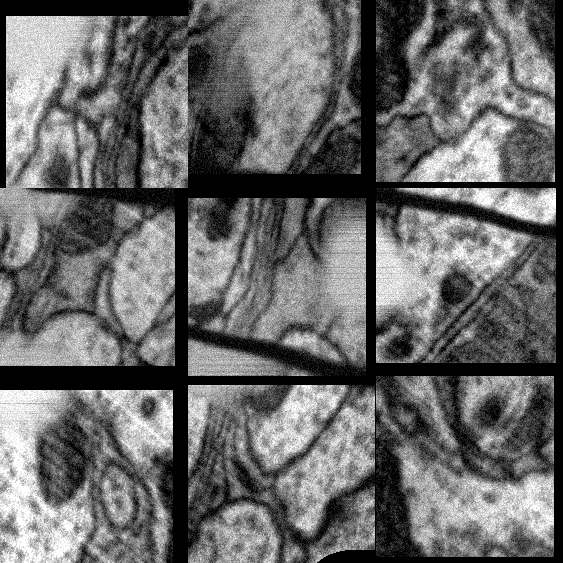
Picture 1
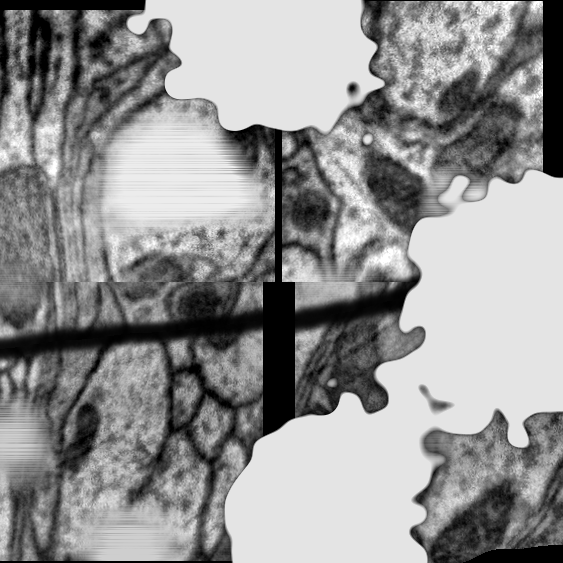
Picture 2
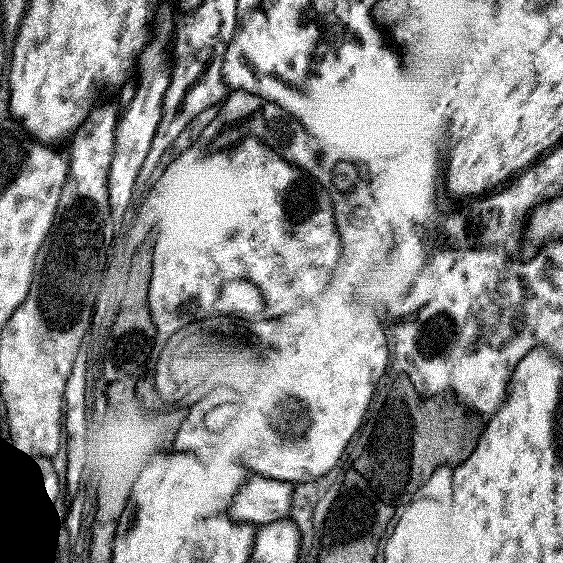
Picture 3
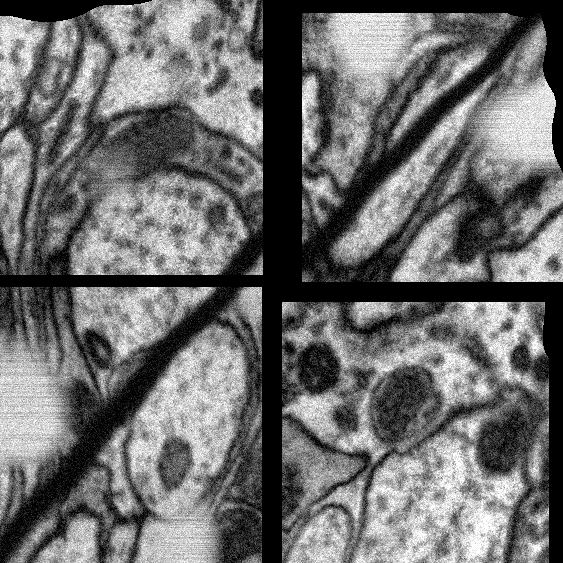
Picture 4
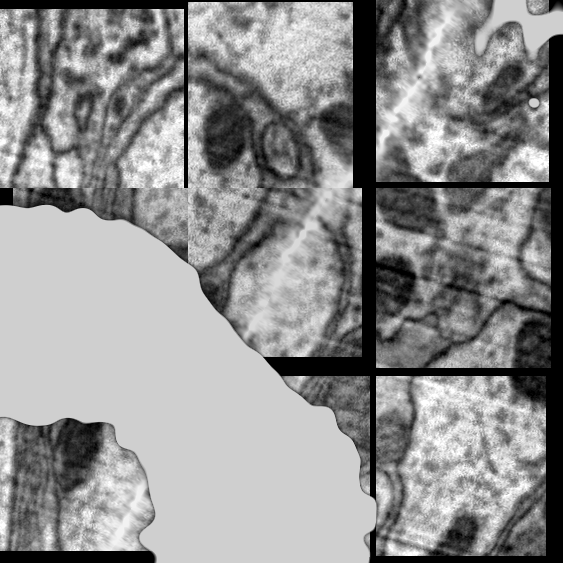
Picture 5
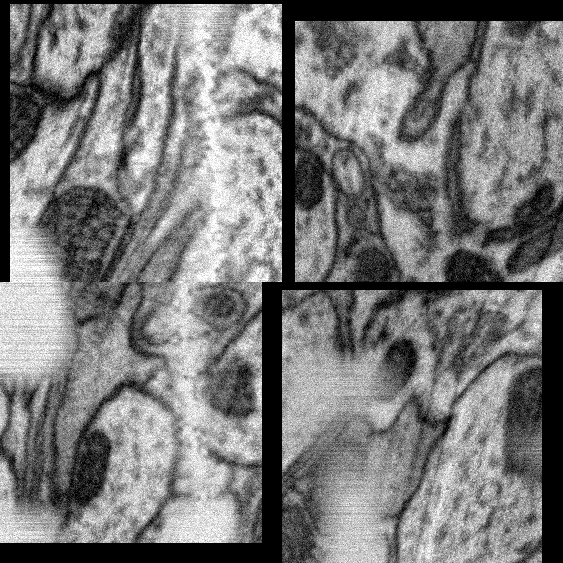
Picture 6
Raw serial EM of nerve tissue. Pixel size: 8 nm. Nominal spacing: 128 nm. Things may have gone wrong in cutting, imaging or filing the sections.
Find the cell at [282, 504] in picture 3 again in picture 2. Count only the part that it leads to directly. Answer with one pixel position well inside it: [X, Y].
[213, 422]

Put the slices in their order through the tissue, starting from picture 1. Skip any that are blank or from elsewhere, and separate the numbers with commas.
1, 5, 2, 6, 3, 4

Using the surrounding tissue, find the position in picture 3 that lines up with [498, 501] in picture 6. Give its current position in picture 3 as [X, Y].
[552, 483]

